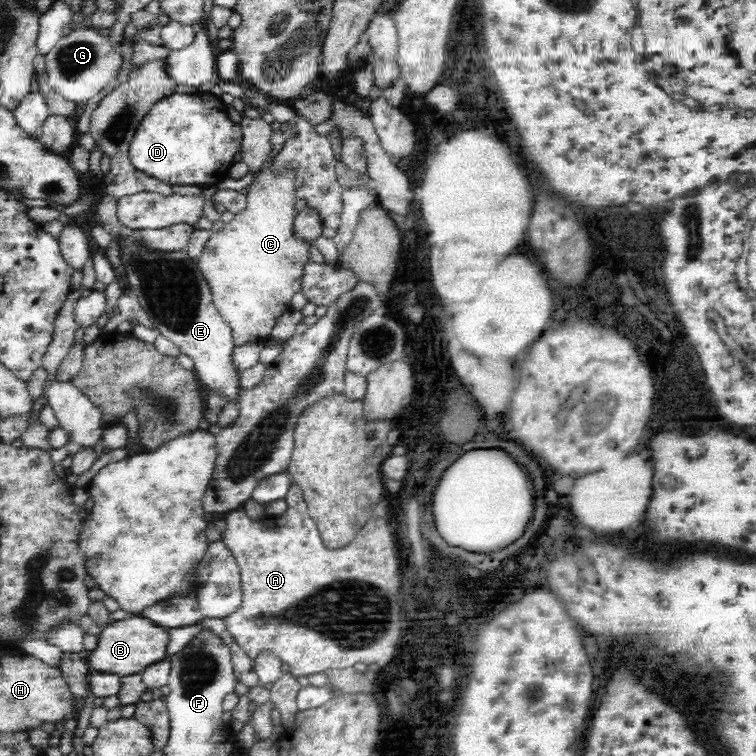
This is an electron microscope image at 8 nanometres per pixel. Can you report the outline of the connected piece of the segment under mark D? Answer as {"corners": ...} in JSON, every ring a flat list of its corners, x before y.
{"corners":[[208,90,199,91,191,95,174,93,166,98,160,98,151,110,145,115,143,122,134,132,134,138,130,143,128,154,132,166,148,176,154,176,162,182,174,186,186,184,197,185,200,188,217,184,229,176,230,167,234,164,234,154,241,150,242,129,239,124,234,124,227,114,220,97]]}

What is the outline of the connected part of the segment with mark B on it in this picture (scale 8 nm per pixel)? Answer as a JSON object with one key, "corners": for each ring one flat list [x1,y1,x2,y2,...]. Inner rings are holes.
{"corners":[[141,614,132,615,130,618,116,620,104,626,99,634,97,648,88,658,90,672,106,672,118,676,138,674,150,666,164,660,167,656,169,643,169,629,154,624,152,620]]}

